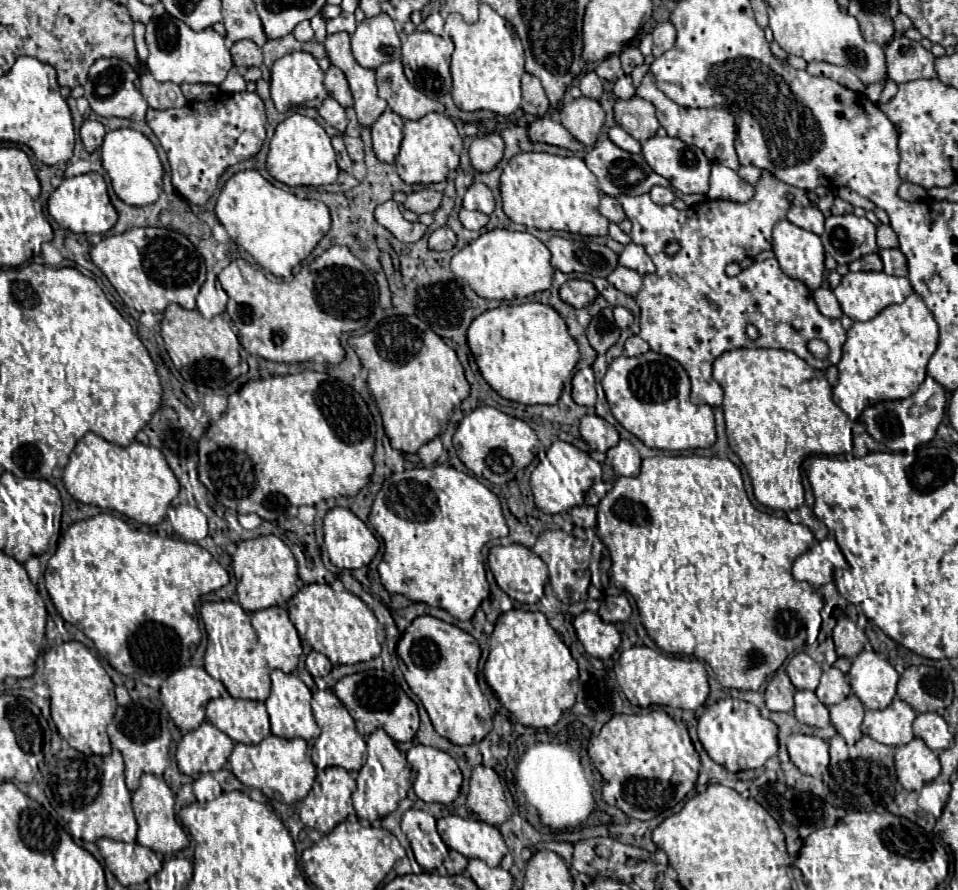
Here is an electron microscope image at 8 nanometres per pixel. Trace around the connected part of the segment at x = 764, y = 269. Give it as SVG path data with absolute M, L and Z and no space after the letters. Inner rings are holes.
M762 173L754 185L754 197L746 203L706 199L684 211L672 205L656 205L650 195L622 195L620 203L632 223L632 241L642 245L656 265L656 273L644 275L642 289L636 295L640 307L640 337L652 351L676 359L686 369L692 383L690 401L694 405L722 405L722 387L712 379L712 363L730 349L754 345L786 349L810 367L822 371L840 361L846 341L846 331L840 321L822 315L812 299L812 291L802 281L784 275L775 258L754 261L736 277L724 273L728 263L740 263L744 257L770 251L774 225L786 219L792 203L808 205L808 191L786 185L770 173ZM788 195L792 195L792 201ZM674 239L680 249L676 255L666 255L664 247ZM748 323L760 331L756 343L746 337ZM814 337L822 339L830 349L824 361L816 359L806 347Z

